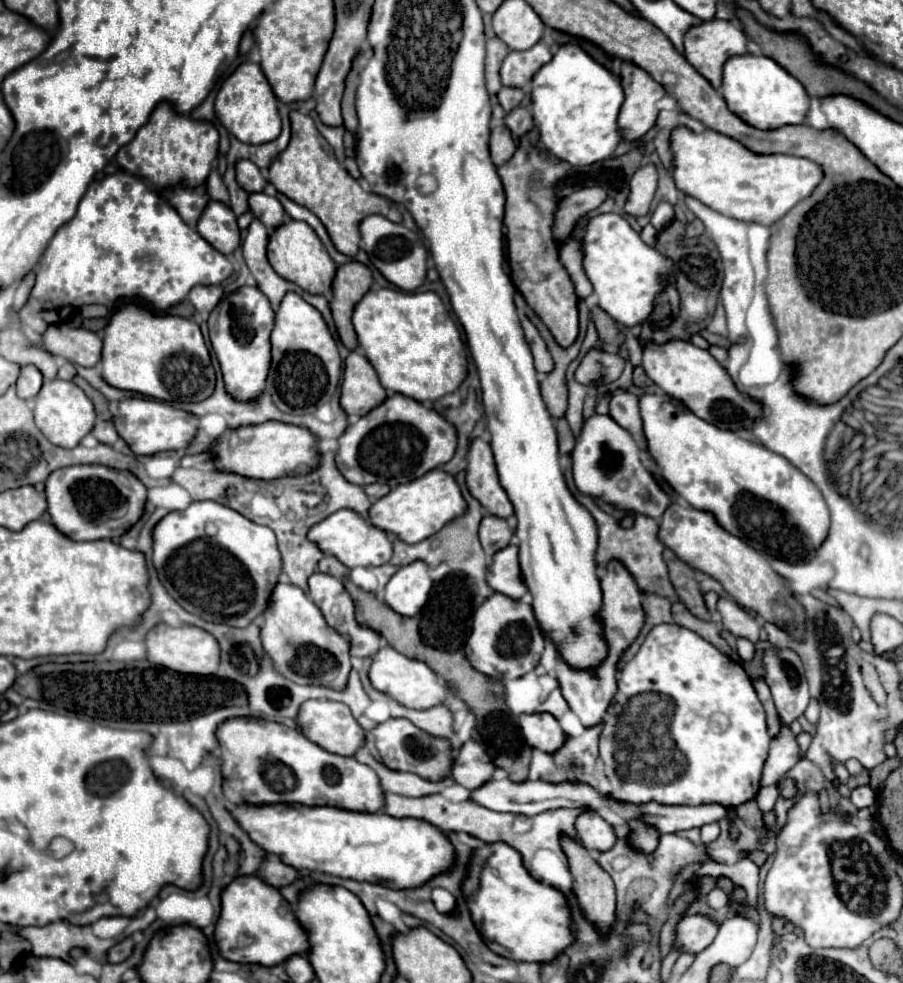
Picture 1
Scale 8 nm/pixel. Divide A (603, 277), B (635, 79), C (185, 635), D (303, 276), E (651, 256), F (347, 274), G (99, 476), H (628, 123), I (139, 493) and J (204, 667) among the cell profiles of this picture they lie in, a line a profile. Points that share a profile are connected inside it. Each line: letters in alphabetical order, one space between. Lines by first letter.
A E
B H
C J
D
F
G I

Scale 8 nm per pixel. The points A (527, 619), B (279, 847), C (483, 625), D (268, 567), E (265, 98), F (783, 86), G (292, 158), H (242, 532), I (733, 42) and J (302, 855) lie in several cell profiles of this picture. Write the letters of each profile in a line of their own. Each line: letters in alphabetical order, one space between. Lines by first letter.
A C
B J
D H
E
F
G
I

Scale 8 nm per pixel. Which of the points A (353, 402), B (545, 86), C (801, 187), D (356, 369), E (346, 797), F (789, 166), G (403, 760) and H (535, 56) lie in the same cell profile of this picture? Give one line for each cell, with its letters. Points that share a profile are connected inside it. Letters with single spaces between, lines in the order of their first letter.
A D
B
C F
E
G
H

